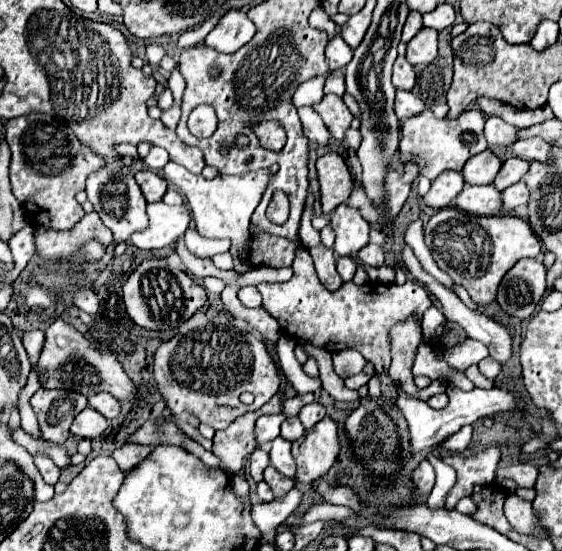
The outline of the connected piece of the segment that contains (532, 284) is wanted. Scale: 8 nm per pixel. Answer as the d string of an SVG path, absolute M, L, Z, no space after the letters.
M539 259L517 261L513 269L503 277L497 303L517 319L527 319L545 295L545 265Z

